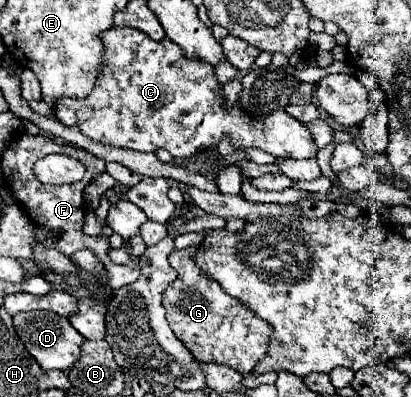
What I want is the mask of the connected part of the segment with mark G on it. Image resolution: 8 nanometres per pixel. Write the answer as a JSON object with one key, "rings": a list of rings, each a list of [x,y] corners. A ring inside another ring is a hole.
{"rings":[[[196,247],[172,251],[168,255],[170,265],[178,271],[178,277],[174,283],[168,285],[164,291],[164,309],[166,309],[166,321],[170,323],[170,329],[174,335],[188,345],[188,349],[194,353],[200,361],[216,361],[220,365],[228,365],[236,369],[238,373],[250,373],[258,361],[266,357],[268,341],[272,337],[272,327],[264,325],[252,311],[248,311],[240,301],[234,297],[228,297],[224,289],[216,285],[194,261]]]}

